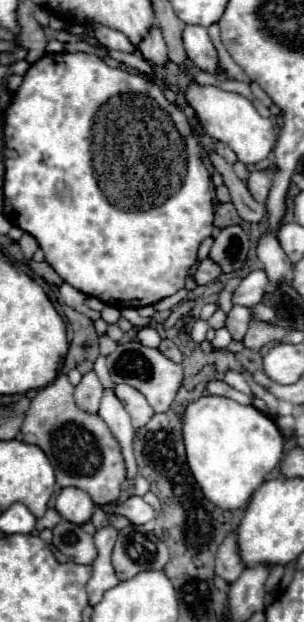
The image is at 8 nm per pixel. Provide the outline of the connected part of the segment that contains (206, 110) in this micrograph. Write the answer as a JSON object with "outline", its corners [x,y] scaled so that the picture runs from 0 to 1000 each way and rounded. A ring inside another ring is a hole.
{"outline":[[[625,130],[625,137],[612,140],[612,162],[638,175],[664,211],[711,227],[743,230],[783,249],[783,259],[796,259],[803,265],[836,265],[836,262],[875,256],[875,249],[901,236],[908,204],[901,204],[895,191],[855,188],[855,182],[829,169],[829,162],[816,162],[809,156]]]}

